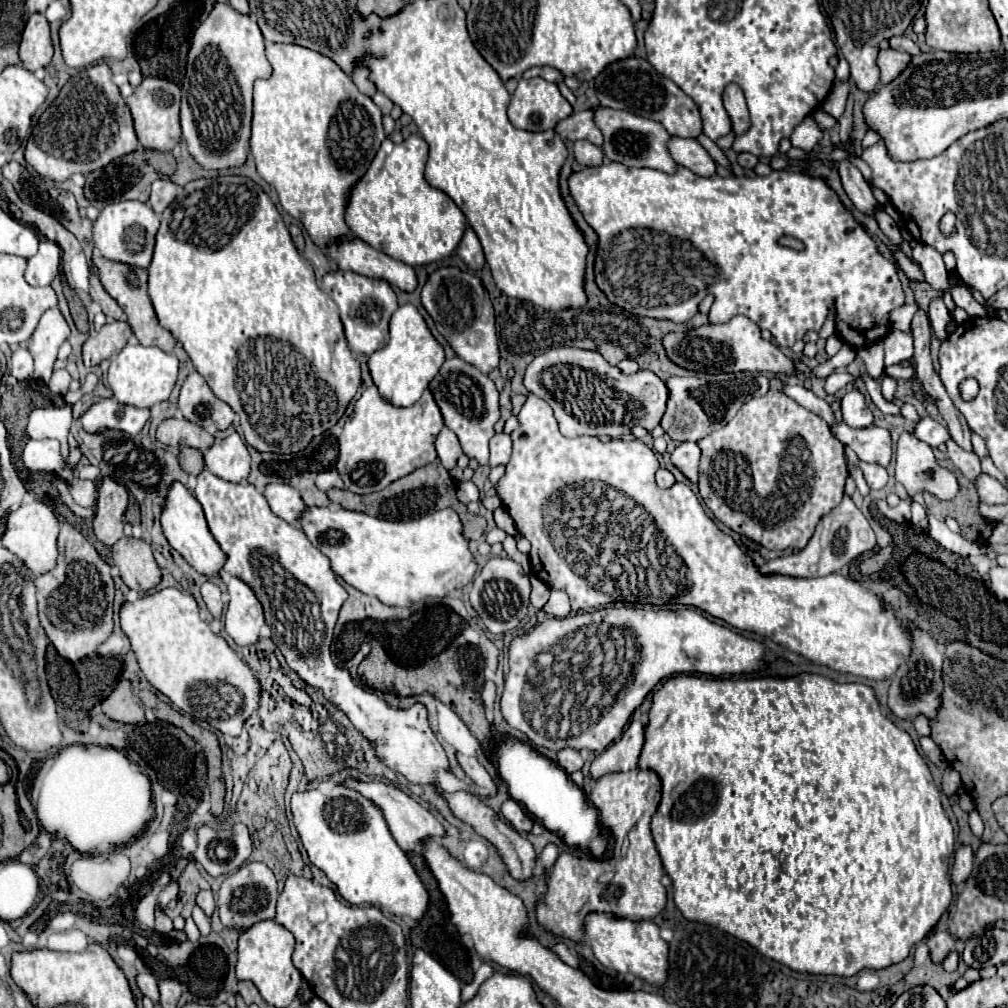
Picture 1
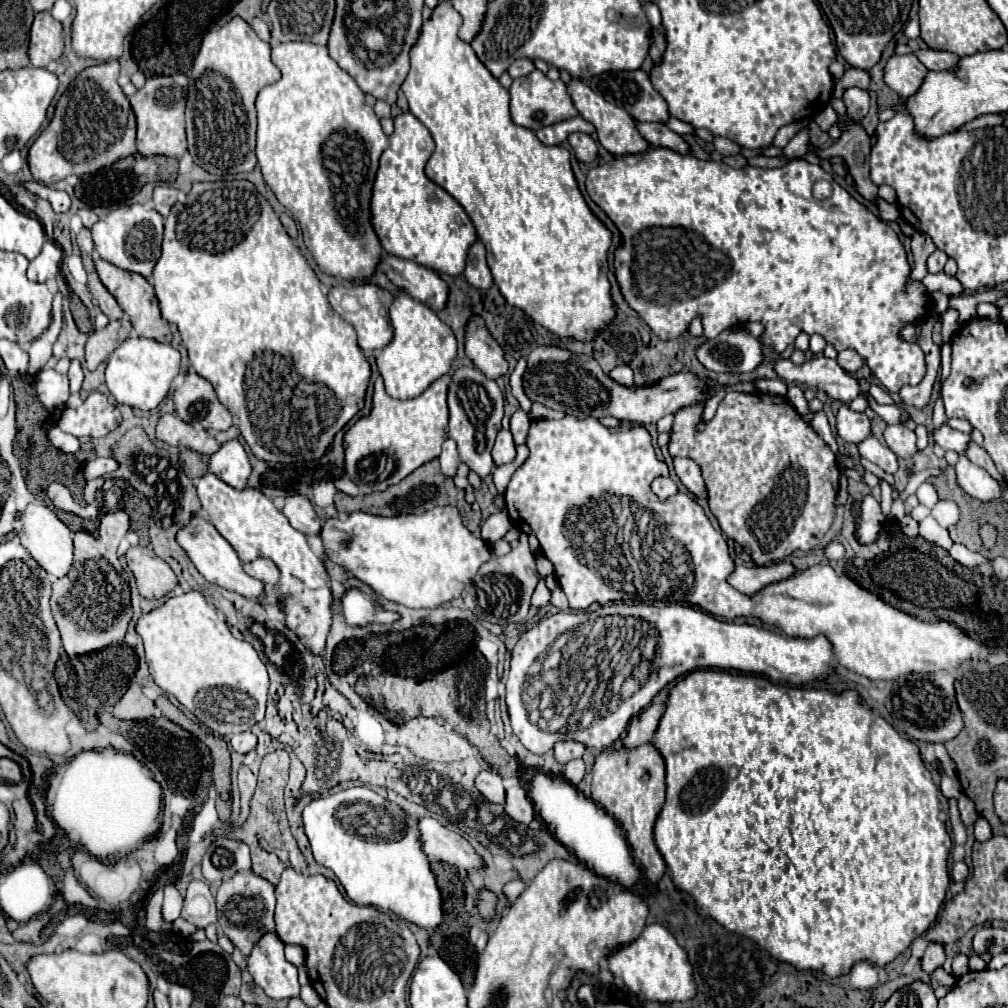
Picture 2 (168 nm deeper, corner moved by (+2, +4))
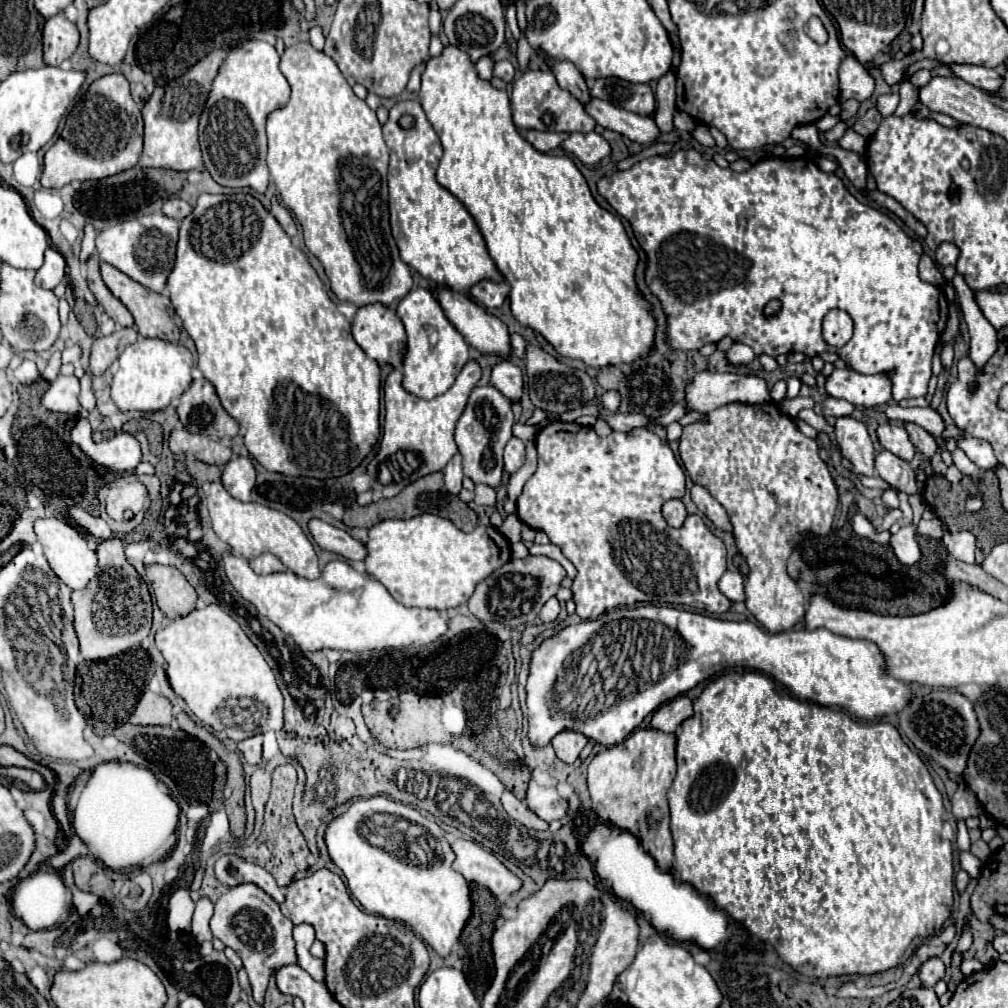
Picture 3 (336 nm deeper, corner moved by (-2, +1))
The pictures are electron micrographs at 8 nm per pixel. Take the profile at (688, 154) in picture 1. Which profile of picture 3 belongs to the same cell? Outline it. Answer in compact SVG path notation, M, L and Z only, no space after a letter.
M595 99L585 105L585 111L605 129L613 129L631 141L637 143L655 143L661 135L659 127L655 125L653 117L641 117L635 113L629 113L625 109L613 107L607 101Z

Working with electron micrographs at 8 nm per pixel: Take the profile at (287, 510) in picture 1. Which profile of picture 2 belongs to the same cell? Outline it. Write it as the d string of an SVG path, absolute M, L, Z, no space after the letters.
M289 496L283 508L283 514L291 522L293 528L297 528L303 534L319 536L323 520L317 516L313 504L305 500L305 496Z

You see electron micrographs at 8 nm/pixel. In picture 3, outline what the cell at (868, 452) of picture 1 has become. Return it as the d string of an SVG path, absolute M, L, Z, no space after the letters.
M881 451L875 457L875 469L879 473L881 479L885 479L887 483L891 483L893 489L903 491L903 493L917 493L917 485L915 485L915 473L911 469L911 465L903 459L899 459L897 455L889 453L889 451Z

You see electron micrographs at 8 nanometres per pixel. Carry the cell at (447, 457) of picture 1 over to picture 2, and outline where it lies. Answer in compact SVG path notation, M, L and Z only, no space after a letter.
M451 438L443 444L443 452L439 456L439 462L441 462L441 472L447 478L453 478L457 472L457 466L459 466L459 454L457 454L457 444Z

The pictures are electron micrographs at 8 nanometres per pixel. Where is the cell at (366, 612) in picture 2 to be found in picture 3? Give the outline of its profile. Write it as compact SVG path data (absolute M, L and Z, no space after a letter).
M227 549L223 553L223 563L225 563L223 569L225 569L227 581L233 585L233 589L243 599L253 603L261 615L269 617L283 633L291 635L303 651L319 651L323 647L353 651L353 653L361 653L361 651L369 651L369 649L379 651L385 647L403 649L409 645L427 645L447 631L447 623L443 617L437 615L437 611L417 609L417 607L407 609L405 605L397 603L377 579L367 575L363 562L349 564L345 561L331 561L325 565L321 577L315 581L297 577L293 571L255 575L253 569L249 567L249 561L235 555L231 549Z

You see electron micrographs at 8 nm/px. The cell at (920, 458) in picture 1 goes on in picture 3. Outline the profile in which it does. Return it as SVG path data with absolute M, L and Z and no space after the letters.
M879 425L877 437L879 437L879 443L887 451L891 451L893 455L897 455L897 457L901 457L905 461L913 459L915 447L913 447L907 431L901 425Z

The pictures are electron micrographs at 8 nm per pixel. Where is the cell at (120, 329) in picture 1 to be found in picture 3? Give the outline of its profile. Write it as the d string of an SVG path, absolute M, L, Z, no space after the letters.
M119 329L107 337L97 337L91 349L91 373L103 375L105 369L121 355L121 351L133 343L137 337L137 329Z

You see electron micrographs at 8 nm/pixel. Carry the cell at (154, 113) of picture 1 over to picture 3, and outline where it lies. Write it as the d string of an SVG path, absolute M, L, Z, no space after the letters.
M217 49L211 51L207 57L197 61L183 77L175 79L175 85L155 87L151 97L143 107L143 121L145 121L145 147L139 159L141 167L163 167L175 171L189 171L197 169L203 171L203 159L197 141L197 121L201 109L207 101L207 93L211 89L211 81L217 75L223 63L225 51Z

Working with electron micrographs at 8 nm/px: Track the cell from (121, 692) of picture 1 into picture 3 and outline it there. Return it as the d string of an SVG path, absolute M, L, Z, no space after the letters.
M145 691L139 699L133 715L129 717L131 725L169 725L171 717L171 703L167 697Z

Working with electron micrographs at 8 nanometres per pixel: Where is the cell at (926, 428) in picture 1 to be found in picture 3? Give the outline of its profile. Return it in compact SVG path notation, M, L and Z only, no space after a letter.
M963 437L961 441L957 441L957 447L961 451L965 451L965 455L983 471L987 469L995 469L997 465L997 457L993 455L993 449L989 443L985 443L983 439L977 437Z

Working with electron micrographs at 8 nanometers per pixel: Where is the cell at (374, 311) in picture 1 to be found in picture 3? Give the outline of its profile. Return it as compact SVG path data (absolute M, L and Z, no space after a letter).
M383 303L357 307L351 321L351 333L357 345L377 363L401 367L405 353L405 327L395 309Z

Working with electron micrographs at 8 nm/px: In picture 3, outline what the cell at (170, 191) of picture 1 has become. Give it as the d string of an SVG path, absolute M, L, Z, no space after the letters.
M169 197L165 203L163 203L163 213L171 219L185 219L189 213L191 213L191 205L179 197Z

